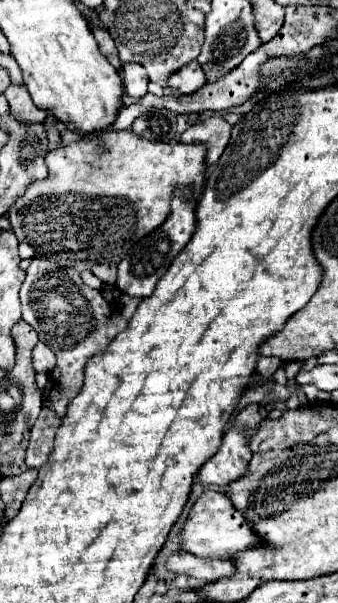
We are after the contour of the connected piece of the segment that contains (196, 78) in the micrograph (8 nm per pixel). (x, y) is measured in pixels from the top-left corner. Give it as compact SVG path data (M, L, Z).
M198 61L186 63L182 65L176 73L172 73L168 77L168 87L180 95L190 95L196 89L200 89L204 85L204 71L200 71Z

